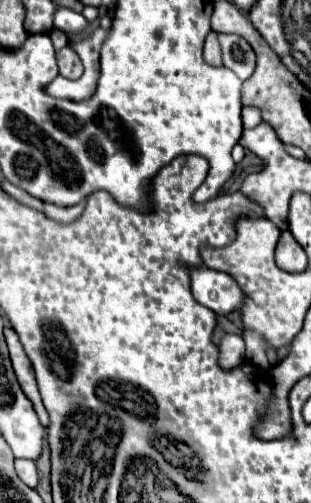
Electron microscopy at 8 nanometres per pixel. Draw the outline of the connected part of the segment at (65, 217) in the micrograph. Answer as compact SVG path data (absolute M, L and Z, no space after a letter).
M81 201L75 207L69 207L69 209L61 209L61 207L55 207L55 205L45 203L45 215L49 215L57 223L65 223L67 225L67 223L73 223L73 221L77 221L81 217L83 207L85 207L85 201Z

